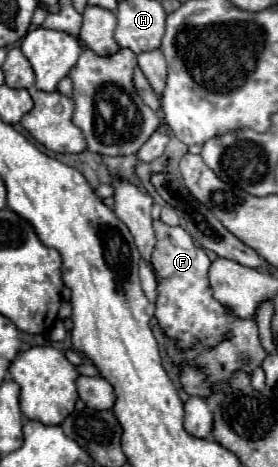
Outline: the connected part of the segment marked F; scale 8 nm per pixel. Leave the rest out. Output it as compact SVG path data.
M154 221L154 231L158 239L152 255L152 265L158 275L158 299L154 315L158 323L164 327L164 333L170 339L176 339L182 347L188 347L194 341L200 341L208 347L220 343L228 331L228 315L212 297L212 289L208 285L210 259L206 251L200 249L200 245L196 245L180 227L168 227L162 221Z

